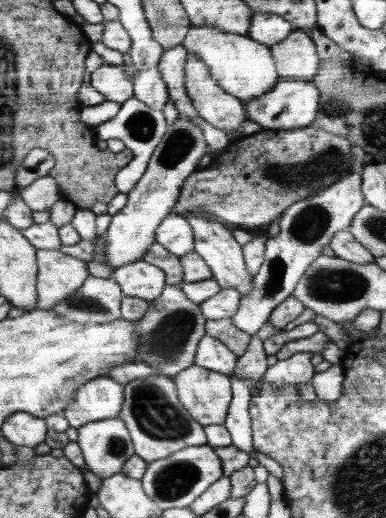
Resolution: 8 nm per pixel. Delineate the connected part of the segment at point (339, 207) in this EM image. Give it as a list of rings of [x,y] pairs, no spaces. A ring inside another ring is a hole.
[[[356,172],[349,173],[315,196],[291,205],[278,219],[278,225],[281,226],[278,235],[266,241],[265,257],[255,275],[255,288],[250,295],[241,297],[240,309],[232,315],[232,324],[248,335],[258,333],[275,309],[292,296],[308,269],[330,247],[336,233],[348,229],[353,217],[365,203],[362,177]]]

